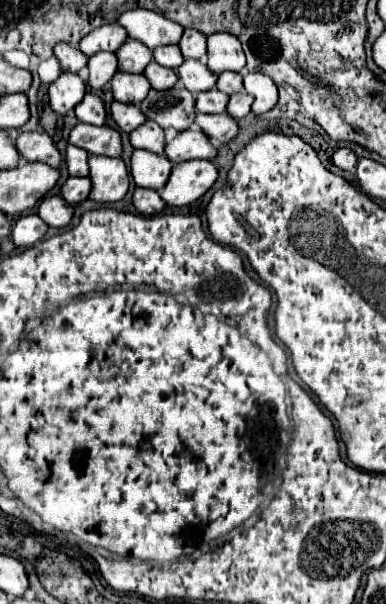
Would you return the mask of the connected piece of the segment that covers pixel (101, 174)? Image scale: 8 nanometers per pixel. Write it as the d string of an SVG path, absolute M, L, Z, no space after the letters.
M90 155L90 179L92 179L92 193L90 199L98 203L114 203L124 199L130 177L126 163L120 157L106 157L106 155Z

